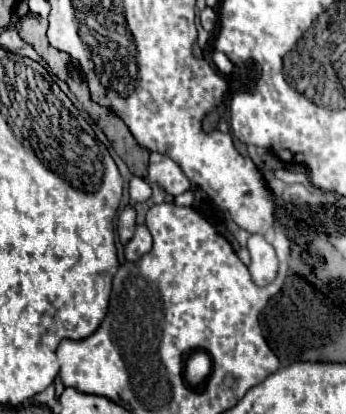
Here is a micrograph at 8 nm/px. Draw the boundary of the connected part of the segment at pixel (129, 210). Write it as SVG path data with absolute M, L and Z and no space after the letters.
M126 205L118 215L118 235L122 243L126 243L132 237L134 227L136 227L136 209L132 205Z

